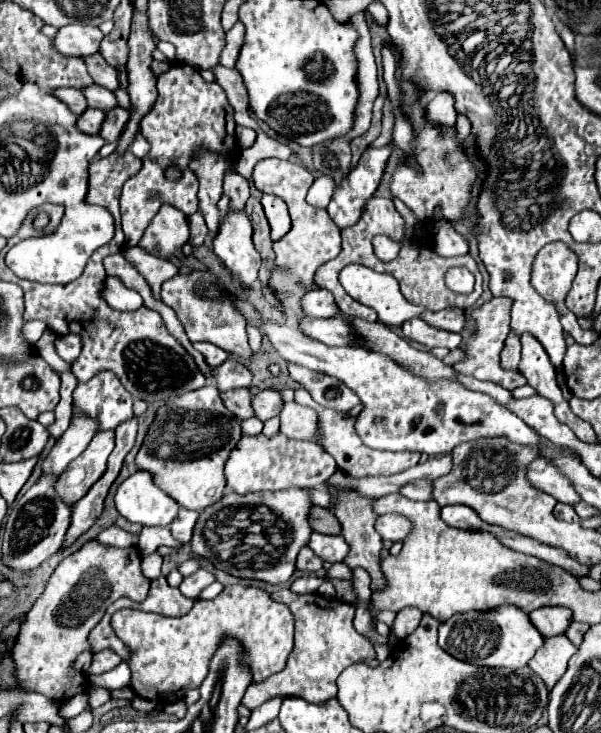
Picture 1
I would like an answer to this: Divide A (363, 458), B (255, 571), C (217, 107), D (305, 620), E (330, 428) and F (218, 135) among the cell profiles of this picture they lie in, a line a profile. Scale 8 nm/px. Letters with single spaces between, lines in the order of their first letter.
A E
B
C F
D

